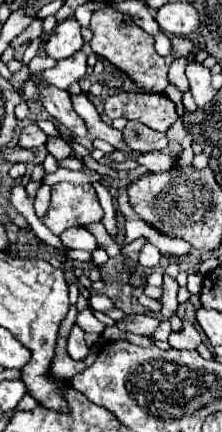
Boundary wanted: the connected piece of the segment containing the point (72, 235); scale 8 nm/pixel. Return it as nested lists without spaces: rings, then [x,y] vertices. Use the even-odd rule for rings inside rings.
[[[73,227],[73,229],[67,229],[65,233],[59,235],[61,241],[65,243],[67,249],[85,249],[85,251],[95,251],[99,245],[97,245],[97,239],[85,229],[85,227]]]

